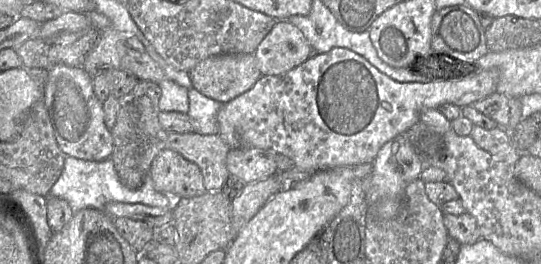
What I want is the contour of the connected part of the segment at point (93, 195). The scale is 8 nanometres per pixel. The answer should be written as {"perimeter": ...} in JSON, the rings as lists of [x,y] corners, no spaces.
{"perimeter":[[[66,156],[63,171],[48,196],[66,200],[74,213],[84,208],[103,210],[108,202],[141,203],[153,207],[168,208],[172,212],[177,204],[177,199],[155,189],[150,172],[140,188],[132,190],[124,186],[119,180],[111,158],[97,162]]]}

